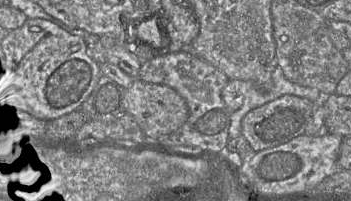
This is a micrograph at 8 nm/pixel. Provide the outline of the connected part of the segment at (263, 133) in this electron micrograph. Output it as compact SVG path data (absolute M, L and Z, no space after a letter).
M283 95L260 107L249 111L242 119L241 135L254 152L284 144L291 139L305 134L314 103L307 98L295 95Z

